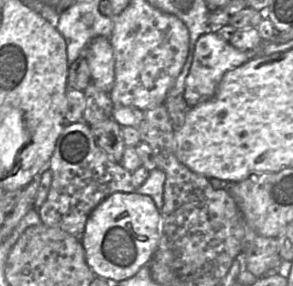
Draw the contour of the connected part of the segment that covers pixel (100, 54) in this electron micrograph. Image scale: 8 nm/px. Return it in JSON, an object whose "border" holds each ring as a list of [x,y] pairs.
{"border":[[[98,36],[91,41],[85,50],[90,73],[91,82],[99,90],[110,93],[115,78],[115,58],[110,40]]]}

